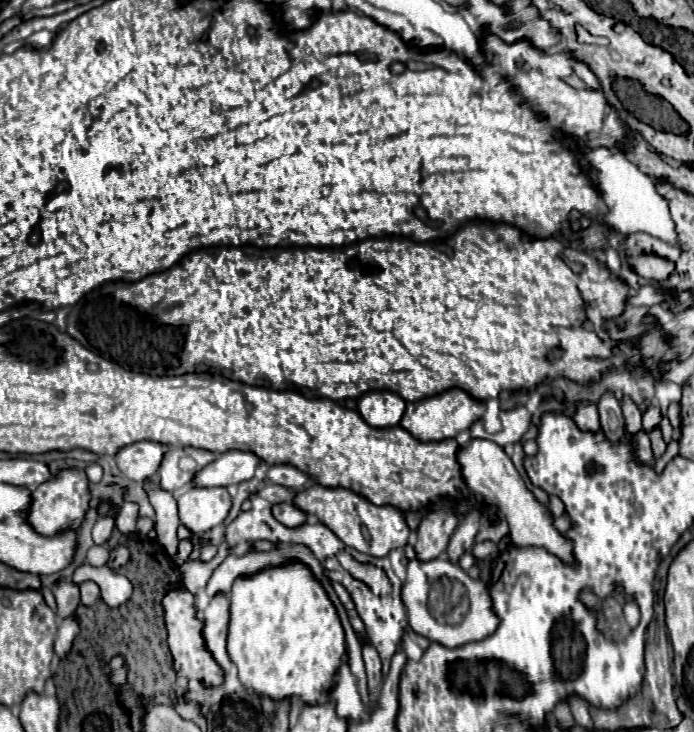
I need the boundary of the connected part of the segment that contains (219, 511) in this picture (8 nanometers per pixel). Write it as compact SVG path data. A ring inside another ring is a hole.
M190 486L178 498L180 522L192 534L204 534L210 528L224 522L232 506L232 498L226 488L196 488Z

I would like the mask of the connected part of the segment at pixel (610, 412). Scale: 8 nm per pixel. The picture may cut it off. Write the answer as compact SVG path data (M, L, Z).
M604 394L598 404L598 412L600 412L604 436L612 444L620 442L624 436L624 416L622 416L622 408L620 408L618 400L612 394Z

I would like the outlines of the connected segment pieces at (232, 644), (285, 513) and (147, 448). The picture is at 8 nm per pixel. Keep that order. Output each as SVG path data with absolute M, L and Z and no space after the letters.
M290 560L288 564L264 568L234 580L230 592L228 654L238 666L240 682L260 692L260 696L276 696L276 700L282 700L284 696L298 694L306 704L318 702L322 690L332 684L336 668L340 668L340 660L346 654L346 640L332 600L306 564Z
M282 502L282 504L274 504L272 506L272 516L282 522L284 526L294 528L296 524L304 524L306 522L306 514L302 510L298 510L294 504L290 502Z
M134 442L130 446L124 446L114 456L118 470L134 482L142 482L146 478L152 478L162 462L162 456L166 452L166 446L156 442Z

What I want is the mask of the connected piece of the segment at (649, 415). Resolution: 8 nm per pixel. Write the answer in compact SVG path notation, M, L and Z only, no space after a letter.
M654 406L654 412L652 408L648 408L648 412L644 414L644 422L642 422L642 430L646 434L650 434L652 430L658 430L660 428L660 422L662 422L662 414L658 406Z

